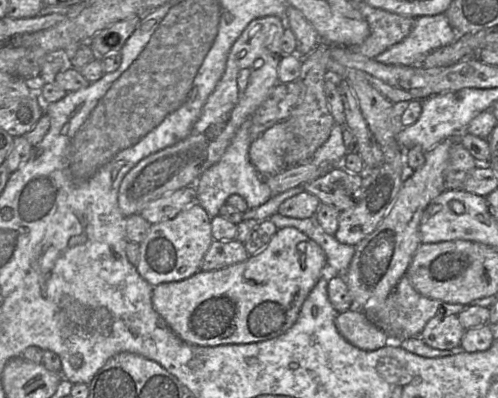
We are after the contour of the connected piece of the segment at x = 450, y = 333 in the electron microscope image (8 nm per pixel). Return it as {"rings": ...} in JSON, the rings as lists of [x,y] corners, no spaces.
{"rings":[[[437,313],[426,323],[419,336],[432,348],[449,350],[461,348],[464,332],[457,315]]]}

